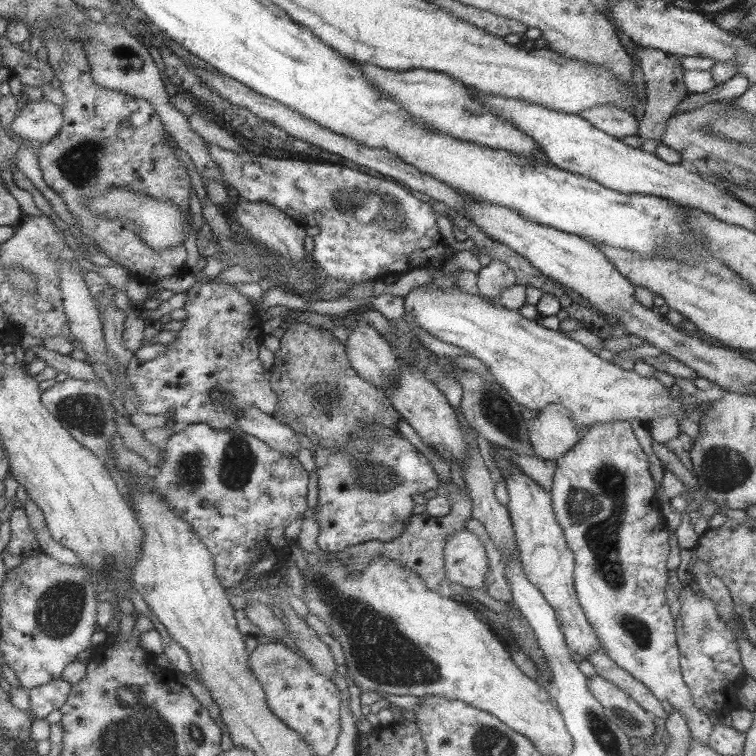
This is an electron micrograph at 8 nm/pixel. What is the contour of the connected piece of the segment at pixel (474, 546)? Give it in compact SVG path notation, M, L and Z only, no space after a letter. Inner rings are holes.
M465 529L447 536L443 546L446 578L467 589L486 592L483 581L488 571L485 549L477 537Z

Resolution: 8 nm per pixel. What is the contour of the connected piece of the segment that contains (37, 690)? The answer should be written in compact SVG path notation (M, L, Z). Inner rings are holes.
M59 678L28 689L30 712L36 719L45 719L51 711L60 710L68 698L70 688L68 682Z

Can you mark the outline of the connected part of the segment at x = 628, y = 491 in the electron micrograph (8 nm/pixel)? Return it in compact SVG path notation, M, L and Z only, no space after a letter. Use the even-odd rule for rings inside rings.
M619 419L619 421L609 421L609 423L599 423L587 428L580 441L575 443L562 457L556 459L556 467L553 473L550 498L553 500L554 516L565 532L566 542L569 549L574 553L574 590L577 592L578 602L585 612L589 624L593 627L595 635L598 636L598 642L602 644L603 652L627 674L630 674L635 680L641 682L643 686L651 691L652 696L657 701L665 701L673 707L673 709L682 715L682 718L689 724L690 734L693 740L697 740L703 745L707 744L709 733L713 729L713 724L709 722L708 717L699 711L690 698L690 690L681 680L682 674L679 674L679 666L677 660L681 660L681 656L677 656L677 648L675 646L676 632L673 632L673 618L669 614L669 606L665 600L665 582L668 580L667 570L665 570L665 560L669 554L669 546L667 540L649 540L647 536L651 534L651 530L655 528L665 528L659 522L659 514L653 508L653 480L647 472L647 460L643 454L643 447L638 442L637 436L629 426L630 421Z

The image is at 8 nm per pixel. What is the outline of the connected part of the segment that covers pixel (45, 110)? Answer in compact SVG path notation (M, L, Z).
M43 98L33 100L24 108L18 107L15 119L10 122L11 132L16 135L16 140L48 143L57 137L64 120L61 107Z

